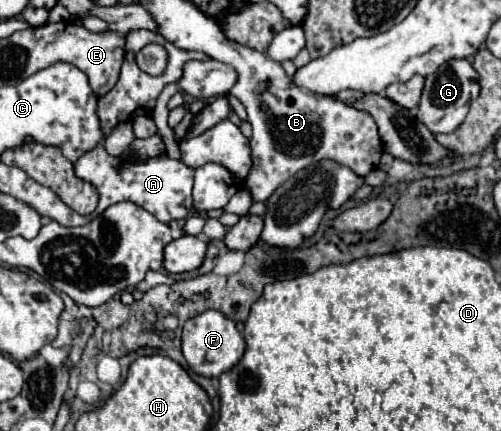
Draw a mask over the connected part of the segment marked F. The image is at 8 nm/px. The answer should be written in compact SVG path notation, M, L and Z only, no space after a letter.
M207 310L205 314L199 314L185 322L183 336L181 336L181 348L183 348L183 356L189 364L189 368L195 374L201 374L207 378L217 378L223 372L231 370L241 360L241 356L245 352L245 340L239 334L235 322L229 322L229 318L225 318L217 310Z

